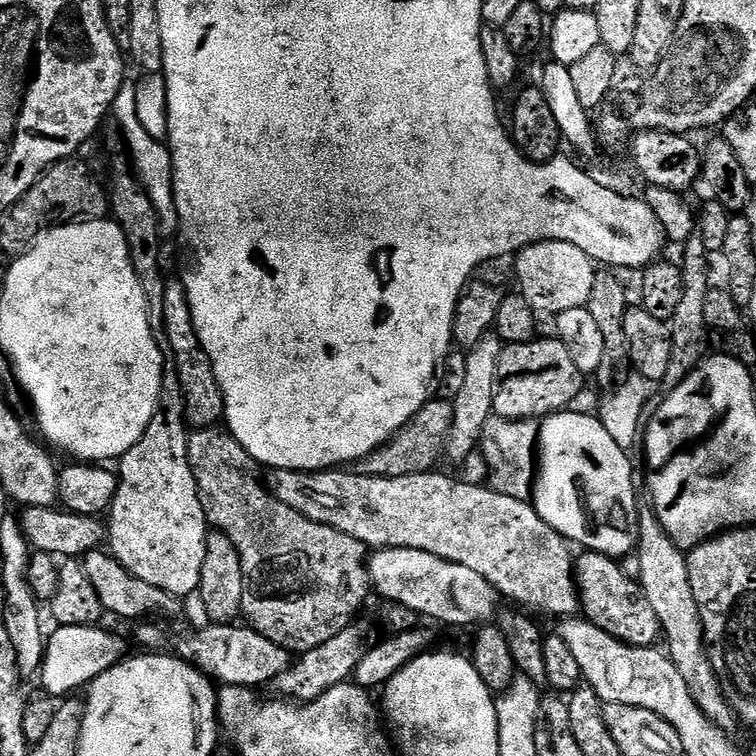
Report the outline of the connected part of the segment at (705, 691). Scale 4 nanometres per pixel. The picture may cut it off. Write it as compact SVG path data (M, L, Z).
M633 471L632 481L636 487L636 519L638 521L638 539L634 549L634 557L640 563L638 583L646 594L654 614L658 614L658 622L663 639L668 639L666 654L678 666L678 674L686 678L686 686L690 686L690 694L694 702L698 702L698 710L706 714L706 718L714 726L724 732L735 733L738 728L736 712L730 706L718 678L714 674L714 666L708 661L708 649L704 647L704 631L702 618L698 614L698 602L694 602L694 590L690 590L690 574L685 553L666 534L660 520L656 516L656 508L648 495L648 477L643 471Z

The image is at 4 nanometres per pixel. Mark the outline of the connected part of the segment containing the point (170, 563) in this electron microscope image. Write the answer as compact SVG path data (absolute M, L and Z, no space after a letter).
M168 386L161 391L150 426L146 426L140 441L118 461L116 497L106 516L106 544L119 564L134 574L134 578L142 578L142 582L150 582L150 586L158 586L158 590L166 590L171 596L185 598L199 589L210 525L202 510L196 479L188 461L190 429L184 419L184 393L173 388Z

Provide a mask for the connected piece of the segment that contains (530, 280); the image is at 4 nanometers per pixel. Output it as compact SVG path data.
M543 240L526 246L515 253L516 280L520 283L519 295L530 302L537 314L544 312L549 318L555 318L566 310L585 307L594 288L595 276L598 273L596 261L591 260L585 252L578 250L570 242Z

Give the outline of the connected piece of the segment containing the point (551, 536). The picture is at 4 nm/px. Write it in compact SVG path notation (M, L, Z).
M281 468L269 476L272 477L267 477L266 483L272 495L290 506L290 510L298 510L298 514L334 530L342 530L342 534L358 538L358 542L369 549L405 548L438 554L438 558L458 562L458 566L467 566L482 574L482 578L486 578L486 582L490 582L490 586L494 586L505 601L524 610L537 608L555 618L572 618L581 611L574 552L571 552L573 549L569 541L558 535L536 513L535 507L528 500L507 497L506 494L493 491L491 487L470 484L456 476L443 476L440 470L406 478L374 478L362 476L356 470L295 472L292 468Z

